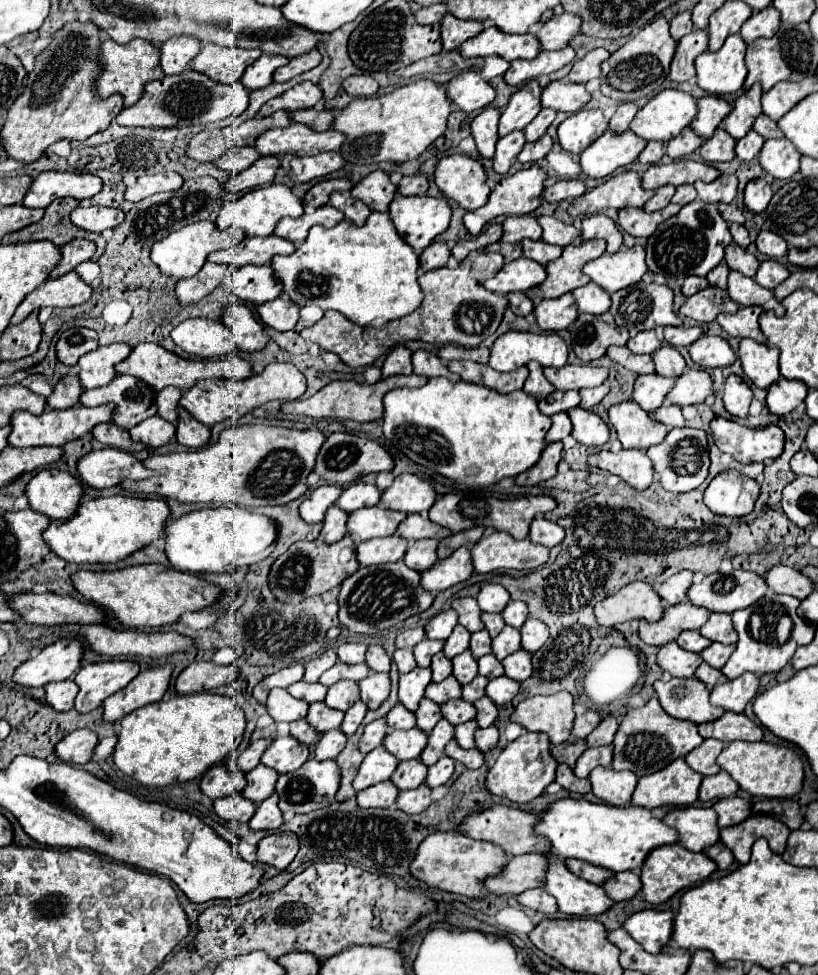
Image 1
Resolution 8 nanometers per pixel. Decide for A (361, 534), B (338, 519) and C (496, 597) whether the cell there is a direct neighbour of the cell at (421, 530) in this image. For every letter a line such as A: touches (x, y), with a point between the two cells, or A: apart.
A: touches (400, 523)
B: apart
C: apart

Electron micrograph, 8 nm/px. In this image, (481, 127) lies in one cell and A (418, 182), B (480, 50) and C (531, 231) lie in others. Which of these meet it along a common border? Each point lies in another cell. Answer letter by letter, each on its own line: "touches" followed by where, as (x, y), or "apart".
A: apart
B: apart
C: apart

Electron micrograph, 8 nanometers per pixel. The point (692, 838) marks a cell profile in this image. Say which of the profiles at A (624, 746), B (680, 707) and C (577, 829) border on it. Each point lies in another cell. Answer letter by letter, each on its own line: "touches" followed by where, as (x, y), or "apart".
A: apart
B: apart
C: touches (673, 827)

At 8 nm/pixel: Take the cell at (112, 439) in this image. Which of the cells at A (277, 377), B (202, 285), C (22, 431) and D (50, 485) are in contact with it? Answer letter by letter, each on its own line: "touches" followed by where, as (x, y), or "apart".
A: apart
B: apart
C: touches (98, 424)
D: apart

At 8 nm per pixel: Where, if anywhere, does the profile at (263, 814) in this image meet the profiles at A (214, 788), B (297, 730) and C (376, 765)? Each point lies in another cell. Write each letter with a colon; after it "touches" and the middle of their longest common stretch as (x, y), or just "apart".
A: apart
B: apart
C: apart

